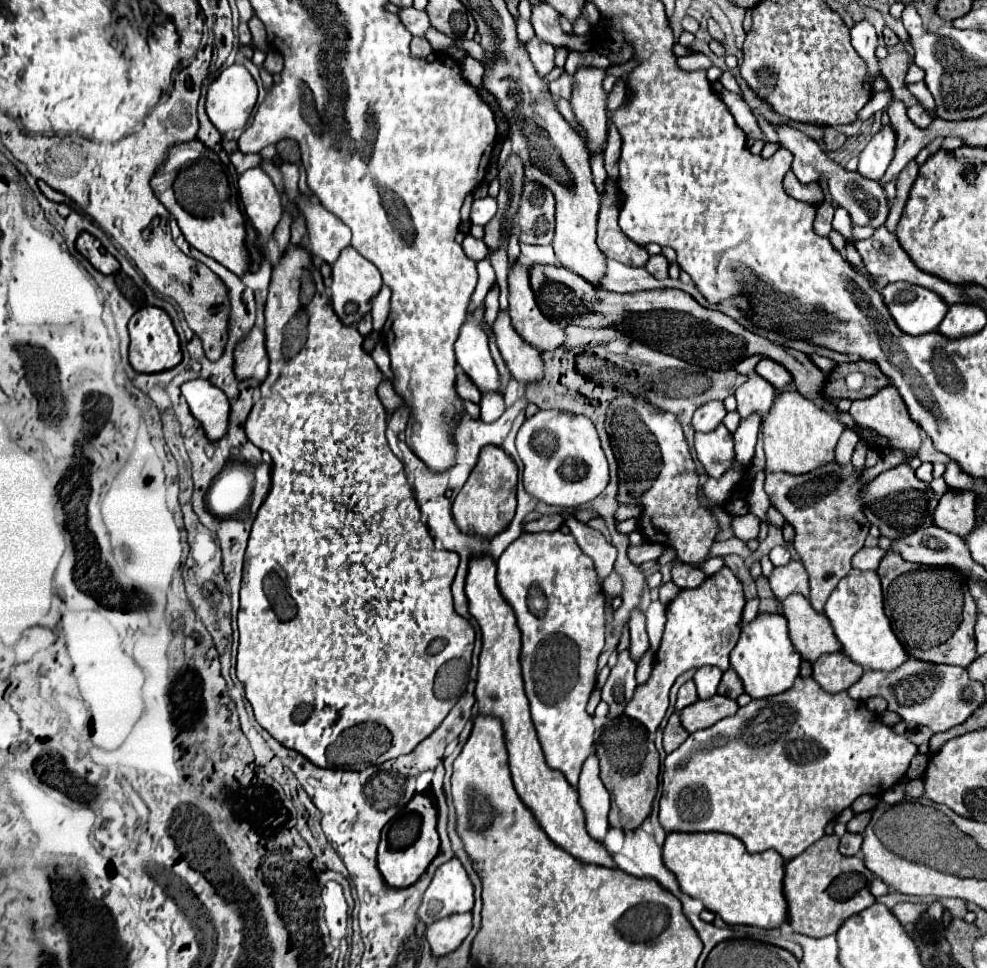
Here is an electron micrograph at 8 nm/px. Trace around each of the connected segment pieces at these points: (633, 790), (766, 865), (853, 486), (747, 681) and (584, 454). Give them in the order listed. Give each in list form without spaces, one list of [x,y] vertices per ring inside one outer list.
[[[627,715],[607,719],[607,723],[597,731],[595,737],[595,755],[601,763],[601,779],[609,789],[613,801],[621,811],[621,829],[637,829],[651,811],[659,787],[659,753],[649,739],[647,729]]]
[[[701,833],[701,835],[667,835],[663,845],[663,861],[669,871],[675,873],[681,891],[689,897],[701,899],[709,911],[719,915],[727,925],[751,925],[761,929],[779,929],[789,925],[789,907],[783,893],[785,861],[777,851],[749,853],[745,845],[733,835]]]
[[[837,461],[825,463],[817,467],[815,471],[803,473],[803,475],[791,475],[791,473],[767,473],[765,479],[765,491],[771,499],[771,505],[781,511],[787,523],[795,529],[795,549],[801,555],[801,561],[809,573],[809,601],[817,613],[823,613],[825,601],[829,599],[831,591],[837,587],[839,579],[843,579],[851,571],[851,557],[863,549],[865,537],[869,535],[871,523],[867,521],[863,513],[863,493],[867,483],[863,483],[863,469],[855,469],[853,463],[841,465]]]
[[[759,613],[751,623],[743,625],[739,641],[733,647],[729,661],[739,679],[743,681],[745,693],[749,693],[753,699],[761,699],[787,691],[793,685],[795,677],[799,675],[801,655],[795,651],[787,635],[787,623],[783,615]]]
[[[537,411],[517,433],[517,451],[525,465],[523,485],[529,495],[561,509],[575,509],[595,499],[609,483],[609,465],[595,425],[585,415]]]

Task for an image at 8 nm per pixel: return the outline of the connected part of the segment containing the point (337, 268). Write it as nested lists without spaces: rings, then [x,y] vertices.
[[[345,247],[345,251],[339,255],[339,259],[333,263],[333,283],[331,283],[331,305],[333,311],[339,315],[339,319],[345,325],[355,325],[369,309],[371,301],[381,289],[381,273],[379,269],[367,261],[363,255],[359,255],[353,247]]]

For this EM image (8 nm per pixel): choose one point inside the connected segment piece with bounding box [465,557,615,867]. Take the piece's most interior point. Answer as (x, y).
(553, 800)

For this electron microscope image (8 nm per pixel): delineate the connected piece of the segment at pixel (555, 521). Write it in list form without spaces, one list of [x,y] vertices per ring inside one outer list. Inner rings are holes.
[[[543,515],[541,519],[527,523],[523,529],[525,531],[553,531],[553,529],[559,529],[563,523],[565,523],[563,515]]]

